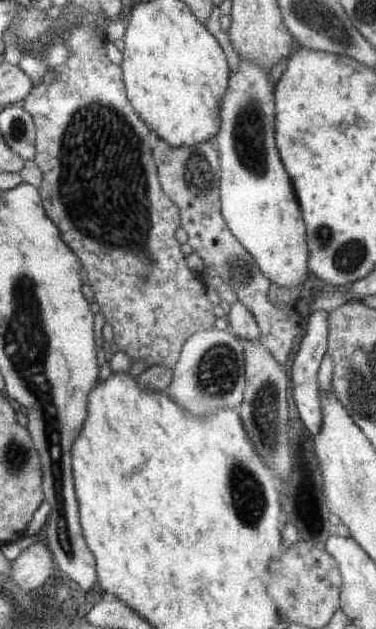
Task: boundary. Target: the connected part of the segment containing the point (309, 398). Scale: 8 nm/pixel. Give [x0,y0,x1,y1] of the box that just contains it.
[290,311,328,436]

